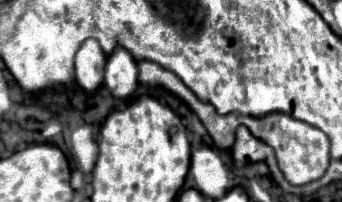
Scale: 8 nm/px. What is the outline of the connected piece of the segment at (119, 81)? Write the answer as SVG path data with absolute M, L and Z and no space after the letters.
M115 48L105 66L105 86L115 98L129 98L139 84L139 68L125 48Z

